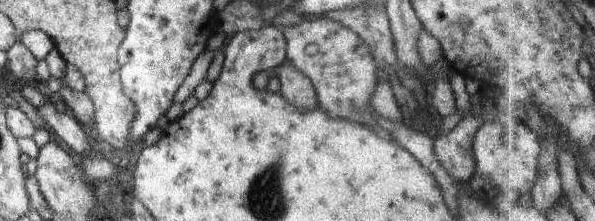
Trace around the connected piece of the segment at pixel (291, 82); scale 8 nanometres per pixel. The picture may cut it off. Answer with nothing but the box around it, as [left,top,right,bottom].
[275,61,318,110]

